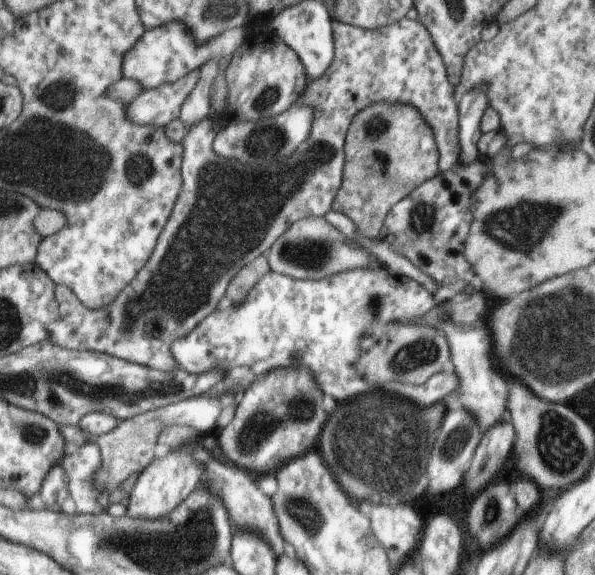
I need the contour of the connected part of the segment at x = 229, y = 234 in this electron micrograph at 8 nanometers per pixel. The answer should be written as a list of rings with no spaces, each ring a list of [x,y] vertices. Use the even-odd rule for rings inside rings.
[[[400,19],[396,24],[379,29],[363,29],[351,24],[333,21],[336,33],[336,58],[333,64],[318,80],[306,84],[298,104],[314,108],[312,134],[295,154],[270,164],[244,164],[214,152],[213,142],[217,127],[212,118],[192,126],[182,139],[185,144],[185,162],[182,172],[185,184],[161,232],[156,250],[149,262],[141,268],[137,278],[125,287],[113,303],[106,308],[94,310],[78,298],[77,292],[66,285],[58,285],[57,299],[61,313],[70,318],[70,342],[59,344],[77,351],[94,351],[146,365],[162,372],[174,372],[181,365],[174,357],[173,346],[188,336],[202,322],[217,310],[229,284],[242,268],[258,256],[264,255],[294,223],[306,217],[324,217],[332,208],[332,202],[342,184],[345,164],[344,144],[348,138],[353,119],[365,108],[377,102],[407,104],[417,108],[436,133],[440,149],[440,170],[446,172],[460,162],[460,104],[456,104],[456,92],[446,76],[444,58],[440,56],[429,29],[420,20]]]

